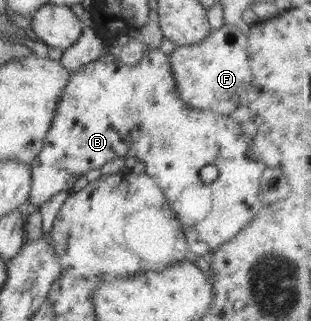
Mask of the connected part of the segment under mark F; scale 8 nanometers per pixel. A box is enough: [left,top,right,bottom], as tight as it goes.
[169,24,253,113]

